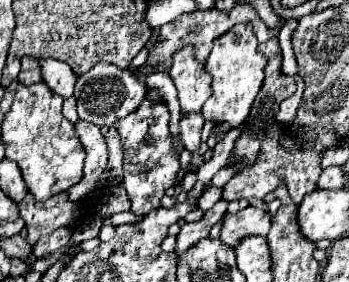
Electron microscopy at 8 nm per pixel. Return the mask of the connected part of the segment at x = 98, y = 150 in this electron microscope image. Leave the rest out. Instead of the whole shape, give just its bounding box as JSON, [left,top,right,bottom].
[67,122,107,202]

